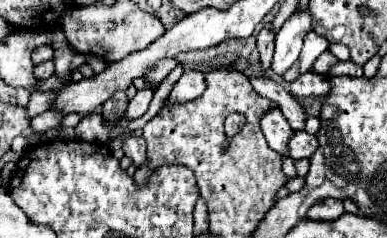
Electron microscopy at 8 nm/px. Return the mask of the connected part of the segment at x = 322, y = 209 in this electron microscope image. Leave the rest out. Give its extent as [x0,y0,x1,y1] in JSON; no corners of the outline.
[307,199,343,221]

